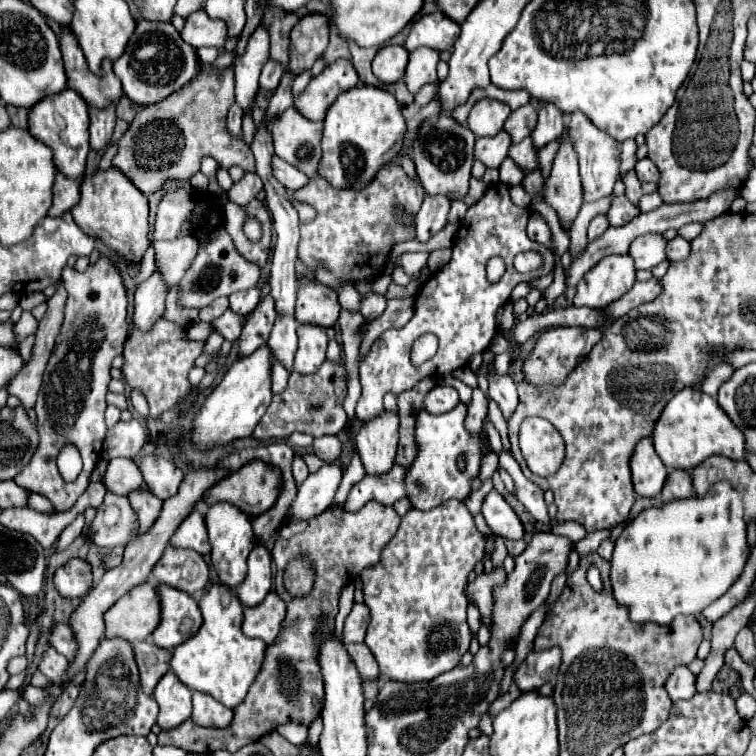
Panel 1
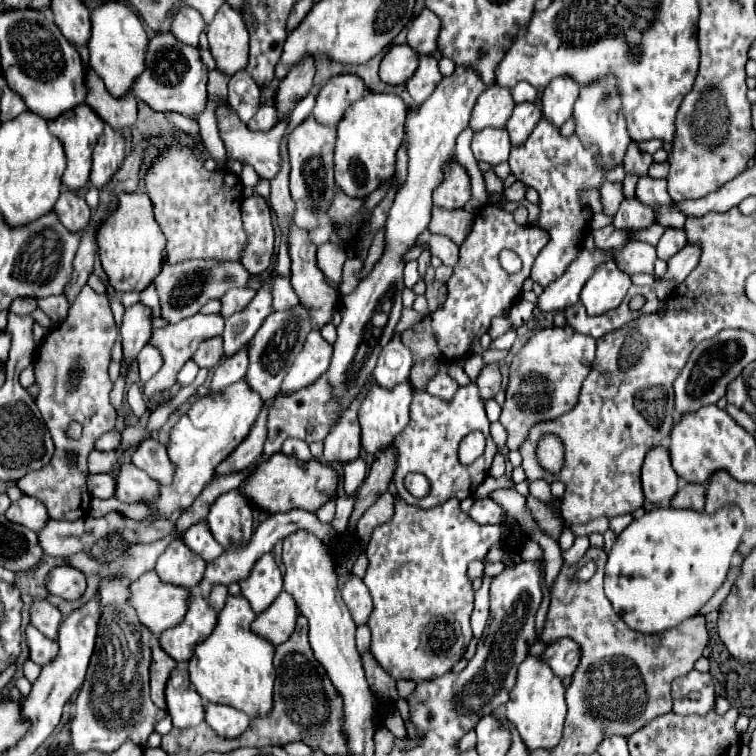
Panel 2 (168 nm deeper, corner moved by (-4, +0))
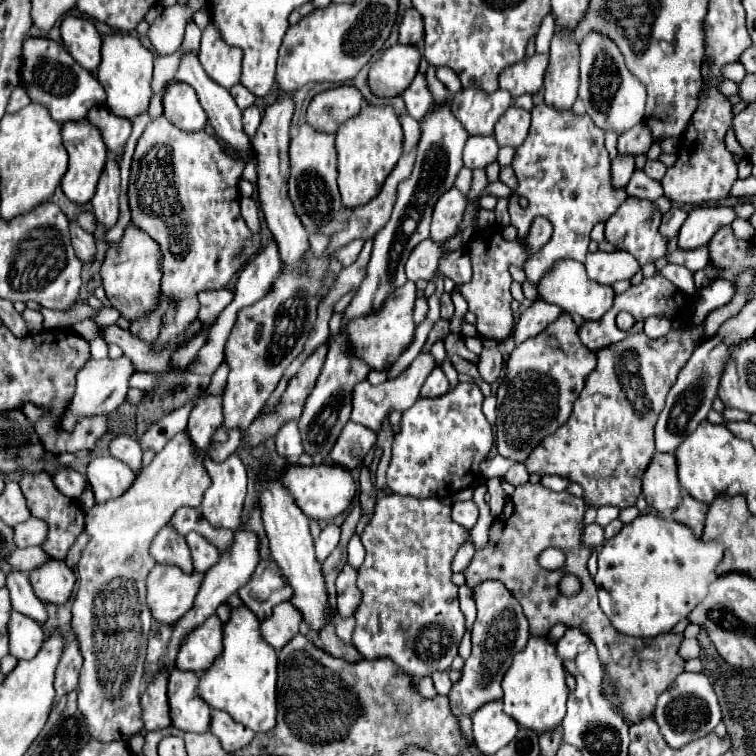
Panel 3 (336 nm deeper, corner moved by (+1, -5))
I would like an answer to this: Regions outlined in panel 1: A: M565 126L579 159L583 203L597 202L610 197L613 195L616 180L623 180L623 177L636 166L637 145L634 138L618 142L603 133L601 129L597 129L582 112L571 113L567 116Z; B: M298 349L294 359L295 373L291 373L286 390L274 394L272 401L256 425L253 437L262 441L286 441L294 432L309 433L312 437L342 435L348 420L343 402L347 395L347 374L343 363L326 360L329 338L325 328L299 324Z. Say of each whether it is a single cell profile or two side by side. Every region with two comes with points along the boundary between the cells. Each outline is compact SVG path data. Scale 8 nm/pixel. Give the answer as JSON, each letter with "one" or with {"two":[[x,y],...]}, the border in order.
{"A":{"two":[[621,142],[617,175],[619,178]]},"B":{"two":[[325,360],[313,372],[305,374],[295,372]]}}

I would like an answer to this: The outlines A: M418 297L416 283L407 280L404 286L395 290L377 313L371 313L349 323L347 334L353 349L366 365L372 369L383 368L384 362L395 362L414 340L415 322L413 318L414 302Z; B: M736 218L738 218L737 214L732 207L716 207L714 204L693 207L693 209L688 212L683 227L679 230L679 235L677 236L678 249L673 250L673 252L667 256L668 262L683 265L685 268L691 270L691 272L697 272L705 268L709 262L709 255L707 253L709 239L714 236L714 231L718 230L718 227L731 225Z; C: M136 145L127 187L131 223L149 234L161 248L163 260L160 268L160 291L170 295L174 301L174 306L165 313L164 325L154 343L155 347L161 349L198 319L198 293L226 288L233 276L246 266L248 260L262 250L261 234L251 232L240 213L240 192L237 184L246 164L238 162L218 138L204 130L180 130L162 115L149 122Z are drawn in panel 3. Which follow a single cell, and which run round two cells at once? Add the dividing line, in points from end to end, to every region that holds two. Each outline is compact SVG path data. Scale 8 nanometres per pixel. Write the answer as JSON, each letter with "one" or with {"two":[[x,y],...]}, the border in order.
{"A":"one","B":{"two":[[706,246],[703,245],[696,249],[678,249]]},"C":"one"}

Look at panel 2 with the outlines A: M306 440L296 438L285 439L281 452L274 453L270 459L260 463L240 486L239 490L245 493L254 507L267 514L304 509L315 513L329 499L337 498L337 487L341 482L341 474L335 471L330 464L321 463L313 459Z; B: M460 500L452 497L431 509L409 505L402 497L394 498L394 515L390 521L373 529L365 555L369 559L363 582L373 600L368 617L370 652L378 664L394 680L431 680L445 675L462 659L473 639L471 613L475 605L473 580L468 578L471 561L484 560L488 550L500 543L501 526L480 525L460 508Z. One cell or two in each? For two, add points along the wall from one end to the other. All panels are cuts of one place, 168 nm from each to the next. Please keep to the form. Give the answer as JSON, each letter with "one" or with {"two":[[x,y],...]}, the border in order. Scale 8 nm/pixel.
{"A":{"two":[[281,452],[296,456],[301,460],[312,459]]},"B":"one"}

